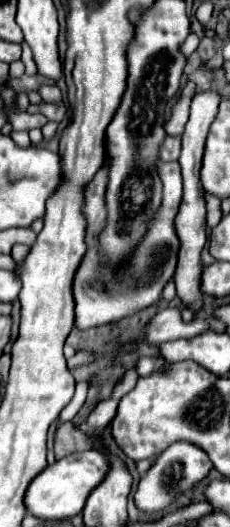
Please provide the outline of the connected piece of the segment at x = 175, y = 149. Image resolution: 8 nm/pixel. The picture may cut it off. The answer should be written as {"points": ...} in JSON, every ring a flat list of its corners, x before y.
{"points":[[167,136,160,147,160,158,165,162,178,161,181,151,181,137]]}

